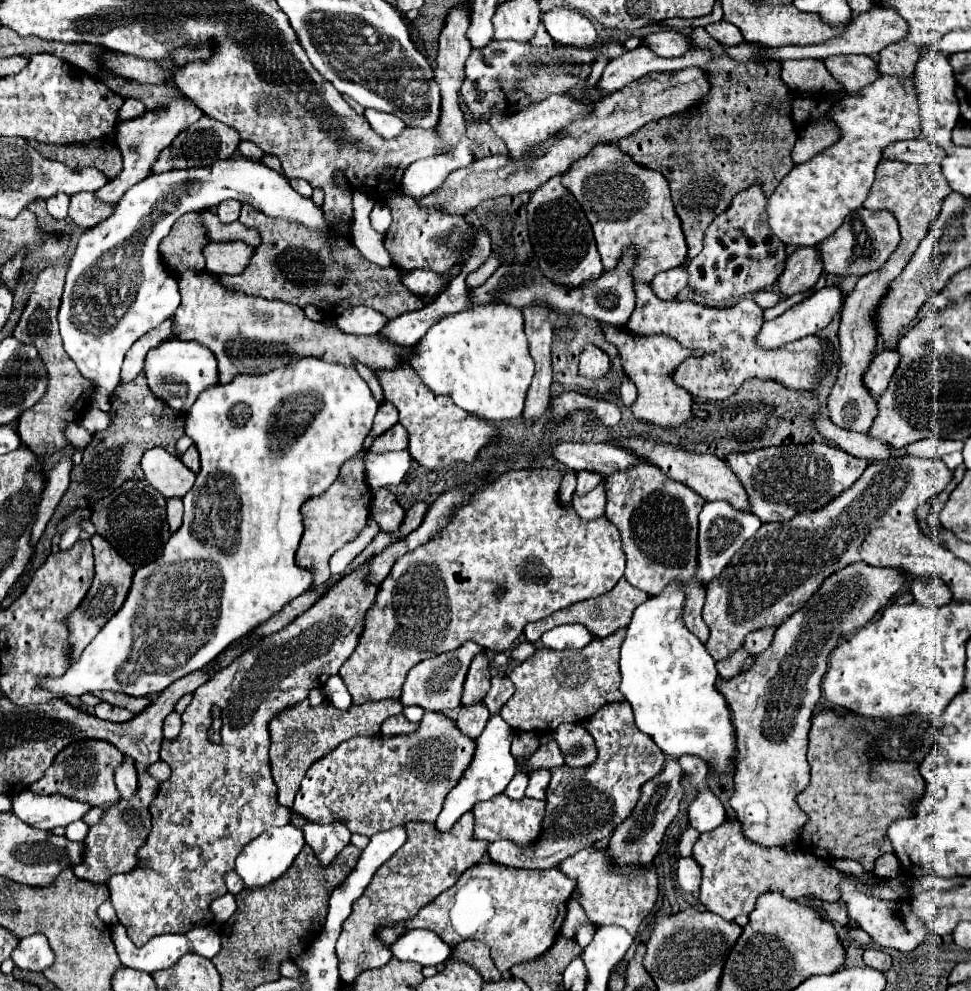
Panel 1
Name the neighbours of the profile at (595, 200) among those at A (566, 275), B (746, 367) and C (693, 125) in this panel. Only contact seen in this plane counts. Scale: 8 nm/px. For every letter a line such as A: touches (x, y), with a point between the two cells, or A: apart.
A: touches (588, 221)
B: touches (643, 281)
C: touches (669, 190)

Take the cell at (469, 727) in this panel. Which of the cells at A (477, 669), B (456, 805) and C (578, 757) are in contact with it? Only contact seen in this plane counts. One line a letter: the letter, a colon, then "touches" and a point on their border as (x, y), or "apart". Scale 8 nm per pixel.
A: touches (472, 704)
B: touches (483, 727)
C: apart

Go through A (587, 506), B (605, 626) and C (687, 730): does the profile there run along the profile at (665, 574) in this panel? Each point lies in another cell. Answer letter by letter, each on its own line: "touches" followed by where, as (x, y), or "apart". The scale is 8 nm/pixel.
A: touches (605, 498)
B: touches (636, 587)
C: touches (682, 610)

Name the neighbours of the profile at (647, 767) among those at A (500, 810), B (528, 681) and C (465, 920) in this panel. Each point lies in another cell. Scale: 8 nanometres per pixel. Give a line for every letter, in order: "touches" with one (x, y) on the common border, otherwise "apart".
A: touches (532, 842)
B: touches (602, 708)
C: touches (522, 868)

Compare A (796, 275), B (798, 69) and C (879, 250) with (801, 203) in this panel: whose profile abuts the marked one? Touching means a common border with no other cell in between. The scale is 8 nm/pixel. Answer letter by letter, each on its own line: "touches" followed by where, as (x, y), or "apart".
A: touches (807, 246)
B: touches (817, 92)
C: touches (840, 224)

